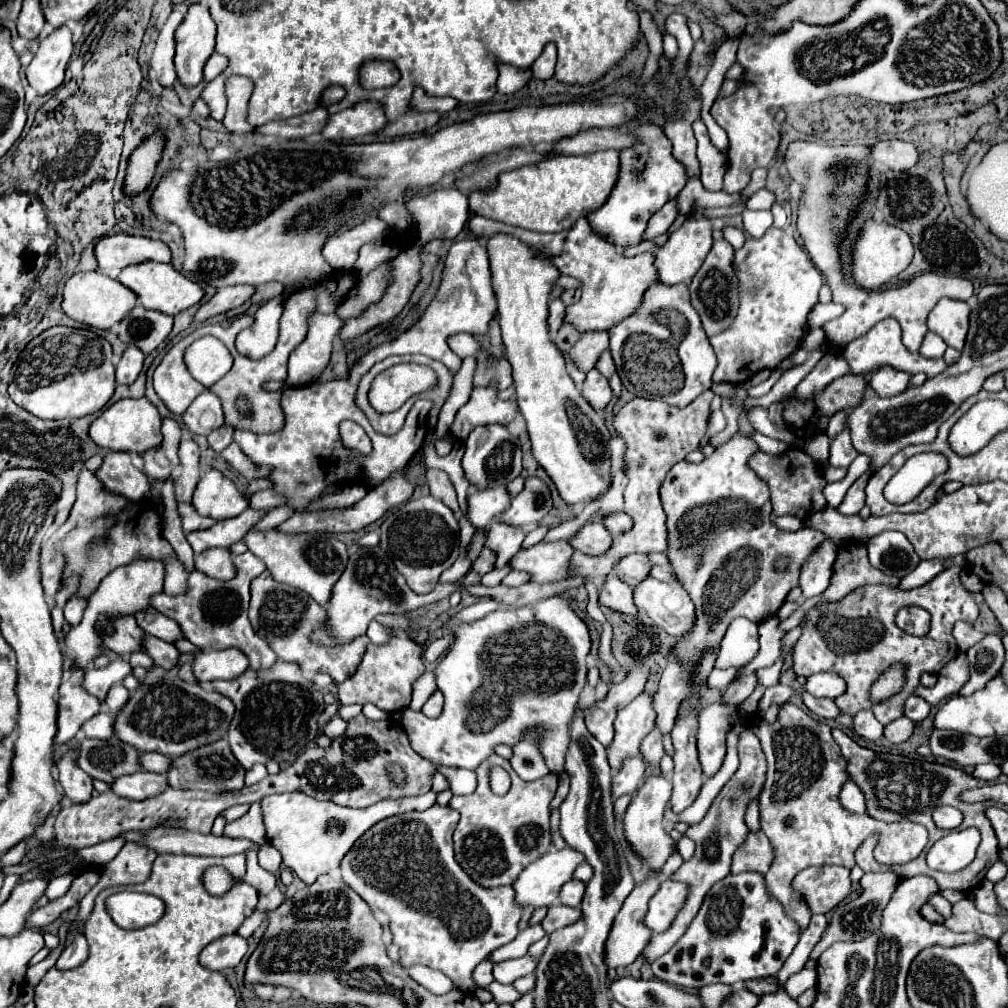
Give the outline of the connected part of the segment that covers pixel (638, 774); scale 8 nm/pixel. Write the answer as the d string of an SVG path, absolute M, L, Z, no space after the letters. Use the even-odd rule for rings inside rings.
M628 758L624 760L622 770L612 778L612 798L620 798L624 794L634 796L634 792L638 790L642 776L644 776L644 762L640 758Z

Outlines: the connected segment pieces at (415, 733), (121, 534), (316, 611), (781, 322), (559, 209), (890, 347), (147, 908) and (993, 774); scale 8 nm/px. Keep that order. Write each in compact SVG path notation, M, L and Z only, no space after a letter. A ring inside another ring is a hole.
M554 596L554 598L546 598L546 600L540 600L536 604L530 604L530 606L524 606L520 610L496 610L496 612L490 612L486 614L484 618L476 620L476 622L470 622L470 624L458 624L456 626L456 640L452 644L452 648L448 650L448 654L438 662L436 666L436 684L440 688L440 692L444 694L444 710L438 718L428 718L424 714L418 714L410 708L406 708L402 712L402 720L404 720L404 728L406 728L406 734L410 738L410 744L412 748L432 760L434 764L444 764L444 766L454 766L454 768L466 768L466 770L476 770L478 764L482 760L486 760L494 746L496 744L516 744L516 740L520 740L522 732L530 726L536 726L536 724L544 724L546 728L546 734L544 734L544 744L540 744L540 750L544 752L544 758L546 758L546 766L550 768L550 772L556 772L556 774L562 774L564 772L564 758L566 758L566 750L570 744L570 722L576 714L576 708L578 708L578 696L580 692L584 690L586 686L586 656L590 652L590 634L588 634L588 628L586 624L570 610L568 606L568 600L560 598L560 596Z
M132 502L128 504L128 508L124 508L124 512L104 518L104 520L96 520L96 522L88 522L88 524L80 524L76 530L72 530L66 540L64 540L64 554L66 554L66 572L64 578L68 578L74 572L82 574L82 584L78 590L78 596L90 596L100 580L110 574L114 568L130 564L132 560L136 560L138 556L148 556L148 558L160 558L166 562L166 580L164 580L164 592L168 594L182 594L186 590L186 570L184 566L178 562L172 546L168 544L168 540L162 536L162 518L156 512L156 508L152 506L152 502ZM94 536L104 536L104 544L96 546L94 550L86 550L86 544L94 538Z
M262 572L256 580L252 580L250 594L252 594L250 610L248 610L250 622L256 628L256 634L260 634L260 638L268 640L270 648L278 654L280 660L296 662L296 664L300 664L302 672L308 672L308 674L324 672L324 674L332 676L332 680L336 684L344 682L348 676L352 676L356 672L356 666L360 664L360 660L364 656L366 644L370 642L368 636L358 636L352 642L336 644L336 646L322 646L322 644L312 642L312 632L316 628L320 628L320 624L324 624L324 620L328 620L328 614L324 612L324 608L320 604L316 604L316 600L312 600L312 596L308 596L288 584L274 582L268 572Z
M770 226L762 238L748 238L744 248L748 252L746 268L734 268L740 294L738 314L730 328L708 338L718 356L714 384L742 384L762 370L778 368L782 360L792 356L808 334L808 314L818 304L818 290L824 284L804 248L780 228Z
M616 150L592 152L584 156L548 158L538 164L528 164L498 174L496 188L472 190L468 194L468 204L474 214L510 226L534 232L562 232L572 228L572 224L578 218L588 216L606 202L616 182L616 172L618 172Z
M888 318L888 320L882 320L880 324L876 324L870 332L866 332L864 336L852 340L850 344L844 346L844 352L842 352L846 358L848 358L848 364L850 364L850 370L854 374L862 374L866 376L866 372L872 372L874 368L882 366L882 362L886 364L892 364L896 370L904 370L904 372L924 372L928 378L934 378L936 374L944 372L946 370L946 362L944 358L938 358L938 360L928 360L924 358L920 352L910 352L901 340L901 328L896 324L896 320Z
M118 892L106 900L106 910L124 930L136 930L154 924L164 914L164 902L152 894Z
M980 764L974 770L974 776L980 776L982 780L996 780L1002 774L1002 768L998 764Z

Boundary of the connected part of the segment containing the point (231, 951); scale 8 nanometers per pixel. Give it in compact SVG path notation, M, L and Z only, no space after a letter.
M238 934L222 936L222 938L210 942L200 952L200 964L208 970L234 968L242 960L246 950L248 950L248 946L246 946L246 940L242 936L238 936Z

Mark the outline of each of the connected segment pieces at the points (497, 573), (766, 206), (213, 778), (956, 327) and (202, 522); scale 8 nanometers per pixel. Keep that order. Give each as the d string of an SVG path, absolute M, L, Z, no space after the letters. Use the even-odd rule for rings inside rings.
M504 566L504 568L494 568L492 572L488 572L488 574L484 574L482 576L482 584L484 586L496 586L496 584L500 584L500 580L506 576L510 572L510 568L508 566Z
M760 188L748 198L748 208L750 210L770 210L772 202L774 202L774 192L770 192L768 188Z
M216 740L202 748L190 750L182 756L174 756L172 764L166 772L166 780L170 788L182 790L204 790L204 792L226 792L226 790L242 790L244 788L244 768L232 754L228 740Z
M942 298L928 314L928 330L938 334L950 348L962 350L968 332L970 306L960 300Z
M178 502L178 509L182 507L181 511L181 522L182 528L185 534L190 532L196 532L197 530L204 530L204 528L210 528L216 520L212 520L212 518L204 518L204 516L200 516L198 512L196 512L196 508L192 506L192 502Z

